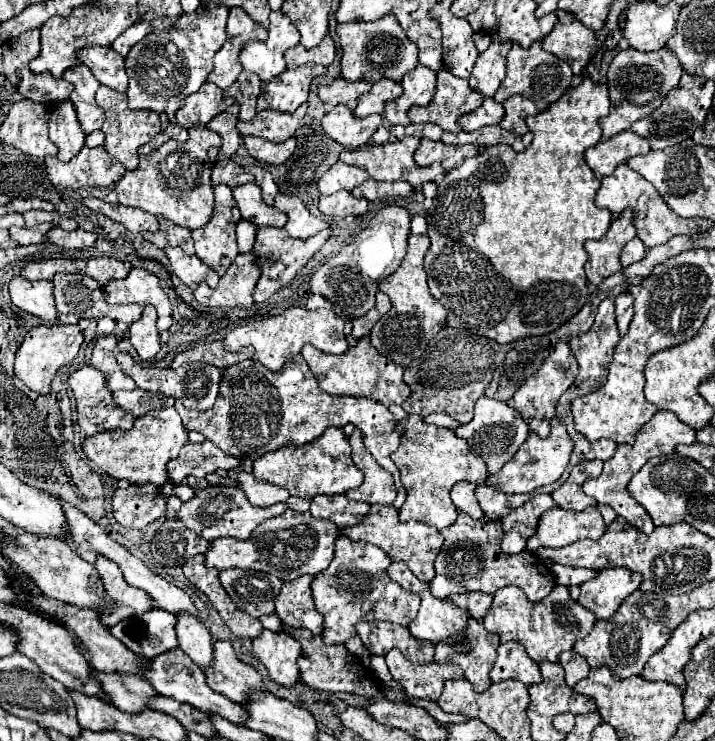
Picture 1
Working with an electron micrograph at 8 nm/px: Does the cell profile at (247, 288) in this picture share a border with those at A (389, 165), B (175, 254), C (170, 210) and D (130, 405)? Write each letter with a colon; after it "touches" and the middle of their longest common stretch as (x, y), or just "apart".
A: apart
B: touches (208, 284)
C: apart
D: apart

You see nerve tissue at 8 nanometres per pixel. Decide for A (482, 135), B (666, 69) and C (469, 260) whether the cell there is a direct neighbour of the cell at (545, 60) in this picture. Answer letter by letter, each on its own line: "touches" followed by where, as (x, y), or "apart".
A: apart
B: apart
C: touches (559, 97)

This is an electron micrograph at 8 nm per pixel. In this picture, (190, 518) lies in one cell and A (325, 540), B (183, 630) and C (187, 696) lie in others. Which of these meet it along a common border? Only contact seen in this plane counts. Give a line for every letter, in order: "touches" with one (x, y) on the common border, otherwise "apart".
A: touches (252, 532)
B: apart
C: apart

